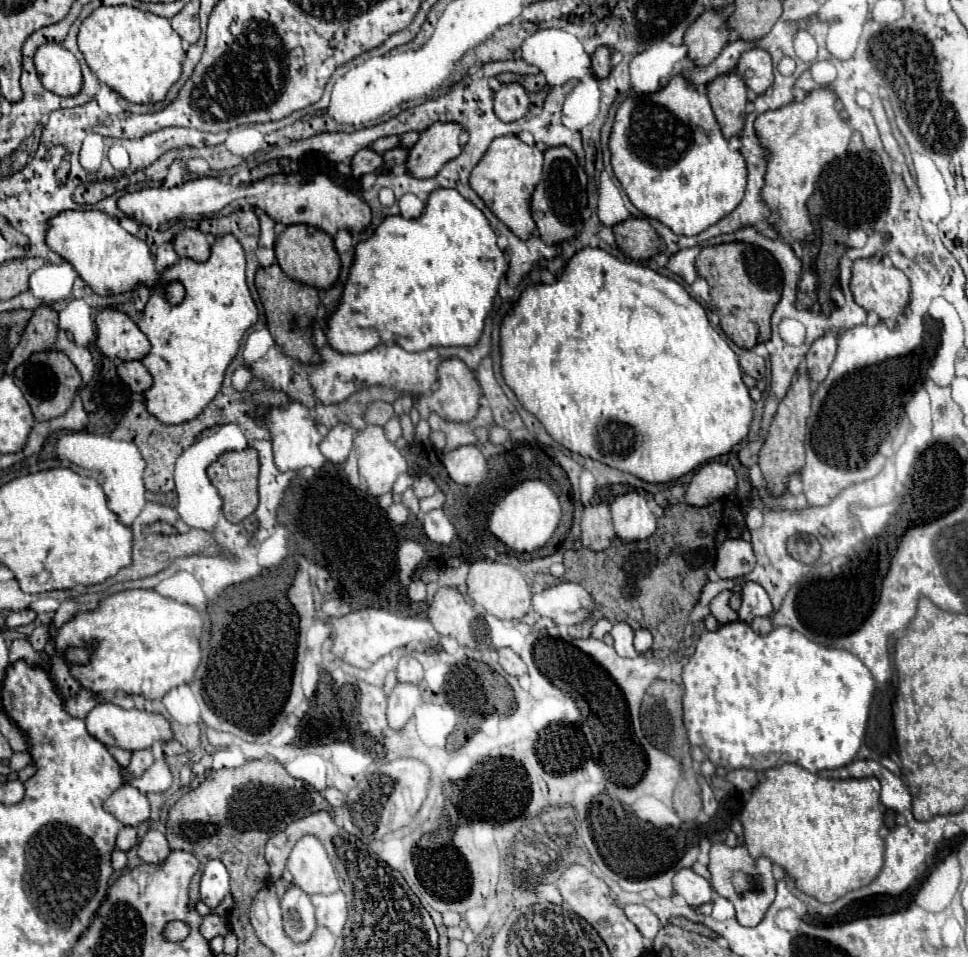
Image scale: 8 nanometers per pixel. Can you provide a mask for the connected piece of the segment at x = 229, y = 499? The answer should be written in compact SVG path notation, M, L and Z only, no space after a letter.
M252 447L242 451L226 451L208 467L208 477L212 485L218 489L224 501L224 515L228 521L238 523L252 515L258 507L258 453Z

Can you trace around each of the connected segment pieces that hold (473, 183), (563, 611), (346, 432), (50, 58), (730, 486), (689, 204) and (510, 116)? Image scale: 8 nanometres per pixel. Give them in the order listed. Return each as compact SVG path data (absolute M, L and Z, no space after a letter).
M504 135L492 141L484 157L470 173L470 187L478 193L478 197L488 205L488 209L512 229L518 237L530 237L536 233L536 225L530 217L530 195L540 181L542 175L544 153L536 145L528 145L520 141L516 135Z
M556 583L532 597L532 609L558 625L582 623L594 607L590 593L578 583Z
M338 423L334 425L328 435L320 443L322 455L332 461L332 463L344 463L348 459L348 453L352 449L352 439L354 439L354 427Z
M44 43L34 55L42 85L56 95L76 95L82 89L78 59L60 43Z
M710 461L694 473L684 499L688 505L706 507L712 501L730 495L734 489L736 489L736 473L732 471L732 467Z
M676 75L650 95L630 93L618 107L610 133L610 153L614 175L626 191L632 205L646 217L668 225L674 233L696 235L726 217L744 197L746 189L746 161L744 155L728 147L722 137L710 101L698 93L684 75Z
M504 83L494 93L494 113L502 121L520 119L528 111L530 105L532 103L528 99L528 93L520 83Z

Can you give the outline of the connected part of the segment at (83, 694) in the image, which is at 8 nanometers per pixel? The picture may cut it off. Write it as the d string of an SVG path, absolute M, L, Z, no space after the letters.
M80 689L76 697L72 697L72 699L68 699L68 701L64 703L64 709L66 709L66 713L68 713L70 717L84 719L86 713L88 713L94 705L96 705L96 701L92 699L92 693L86 691L86 689Z

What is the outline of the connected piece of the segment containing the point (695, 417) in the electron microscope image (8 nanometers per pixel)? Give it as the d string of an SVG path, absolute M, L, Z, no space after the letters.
M584 247L576 251L566 263L562 275L552 285L536 283L528 285L522 291L520 299L514 303L514 307L508 311L508 315L500 325L500 355L502 355L502 377L506 385L514 391L522 407L544 425L544 429L548 431L550 437L554 437L554 441L558 441L572 453L596 459L600 463L606 463L608 467L636 475L648 483L674 481L686 475L688 471L696 469L698 465L706 463L708 459L728 453L736 443L740 443L748 435L750 429L754 401L748 395L748 387L742 383L738 357L728 347L726 339L710 327L704 307L696 299L692 299L686 293L686 289L674 279L664 277L646 265L620 261L598 247L594 249Z

